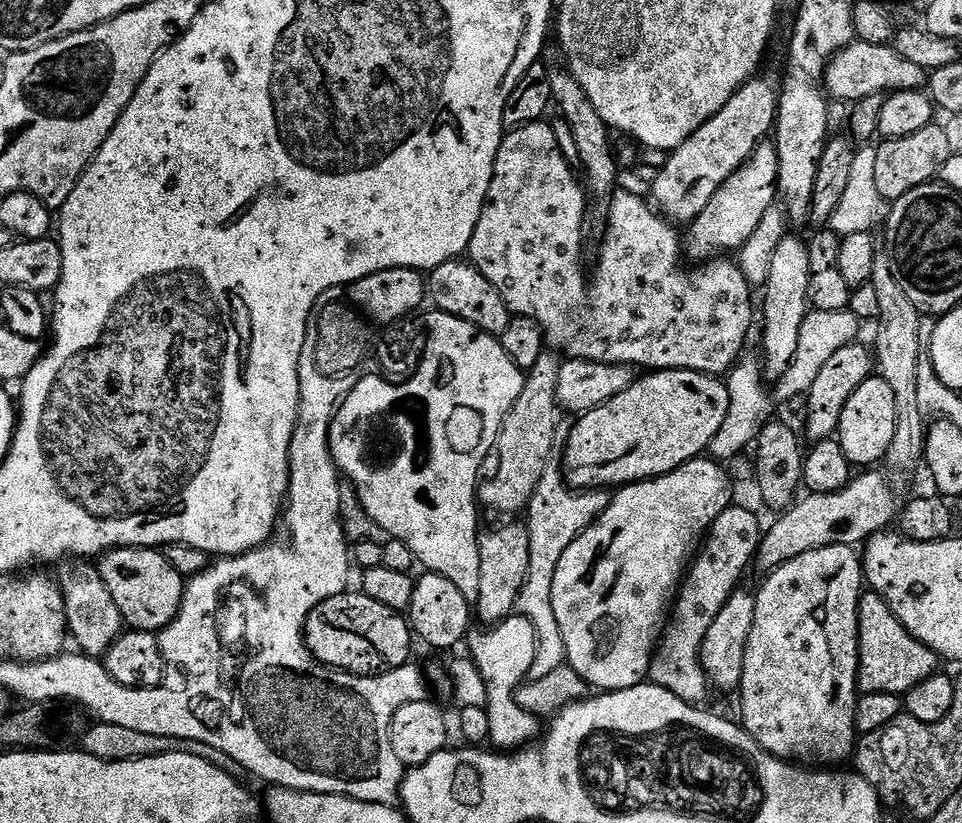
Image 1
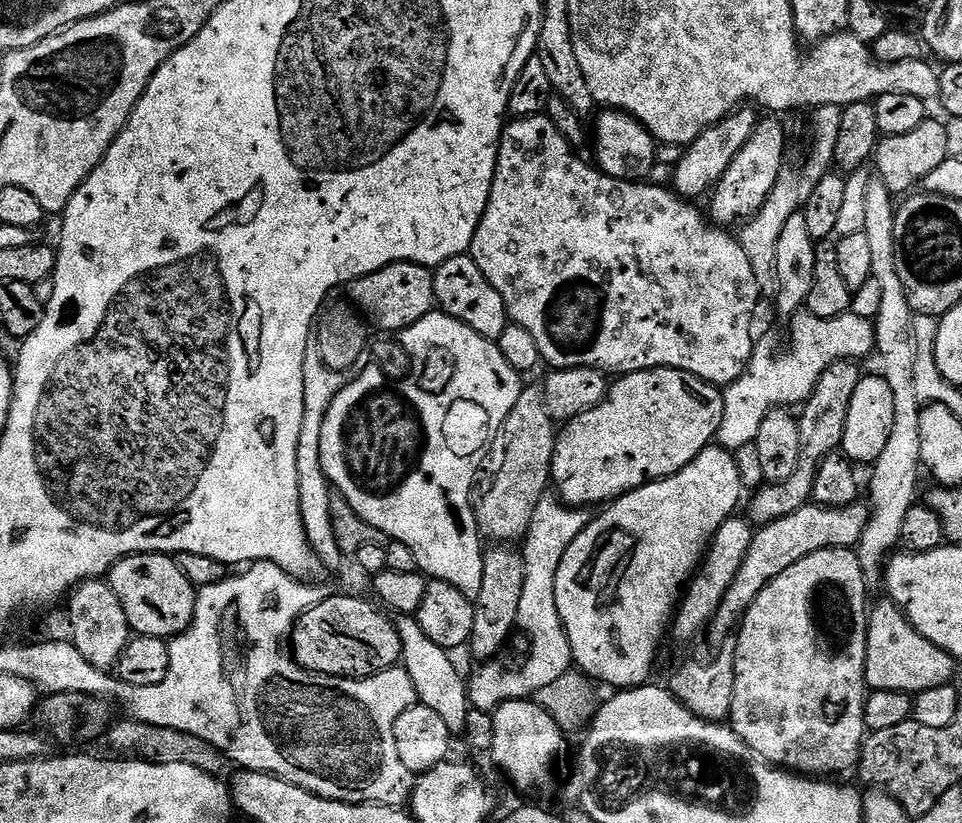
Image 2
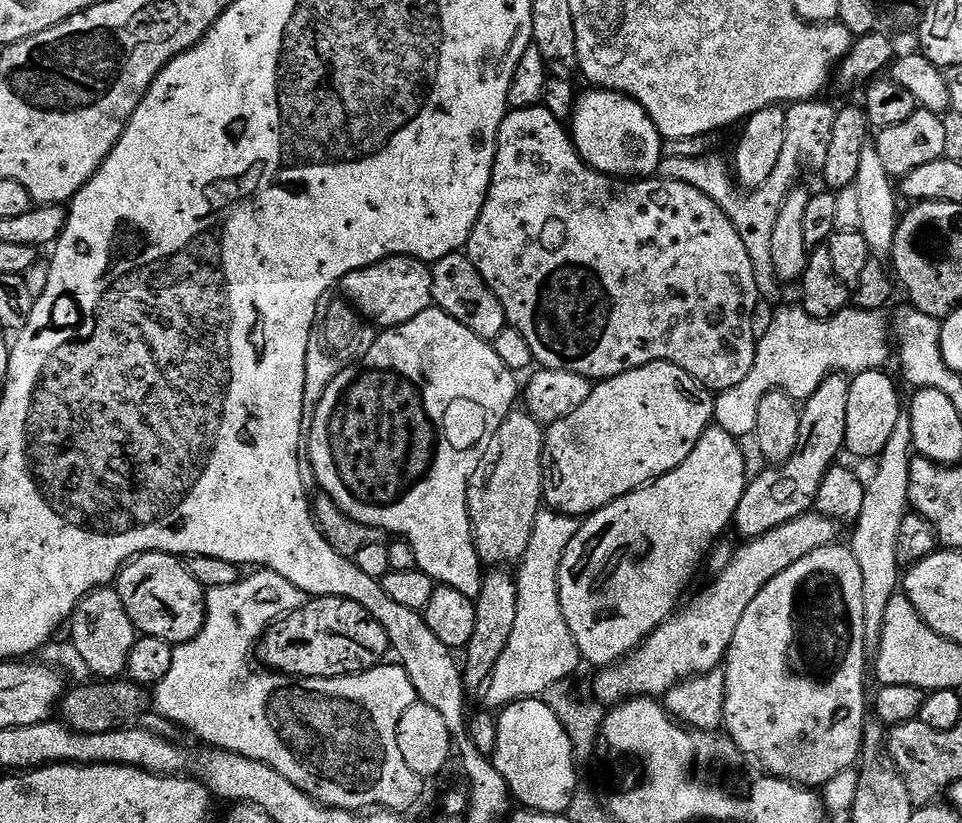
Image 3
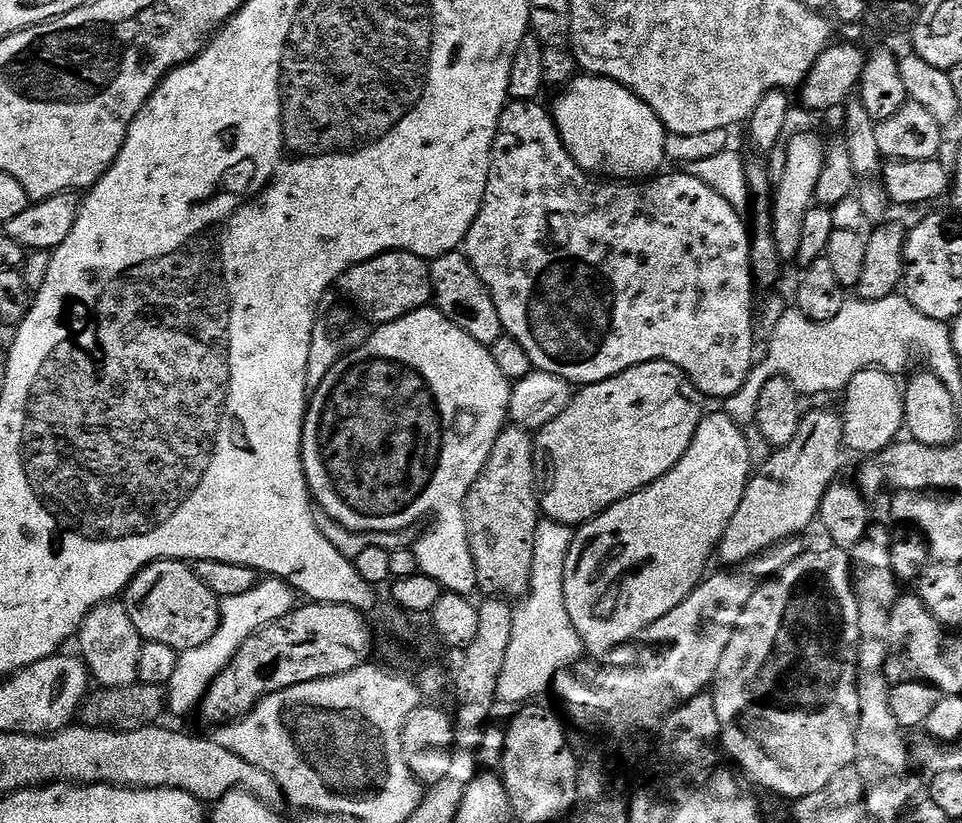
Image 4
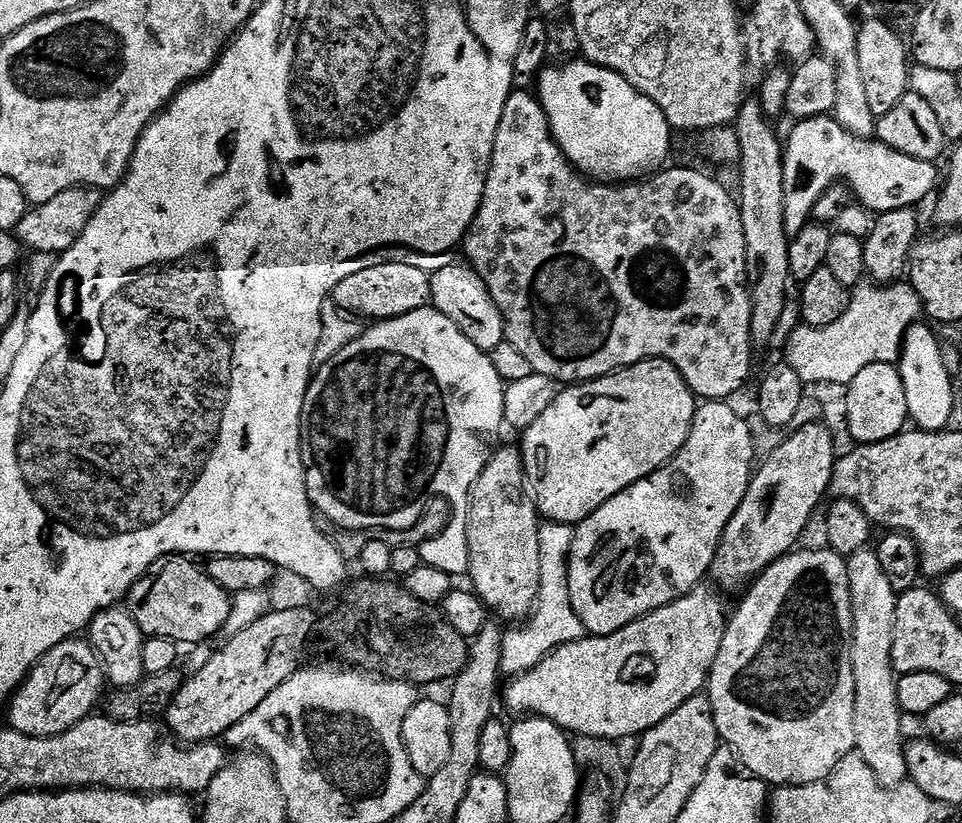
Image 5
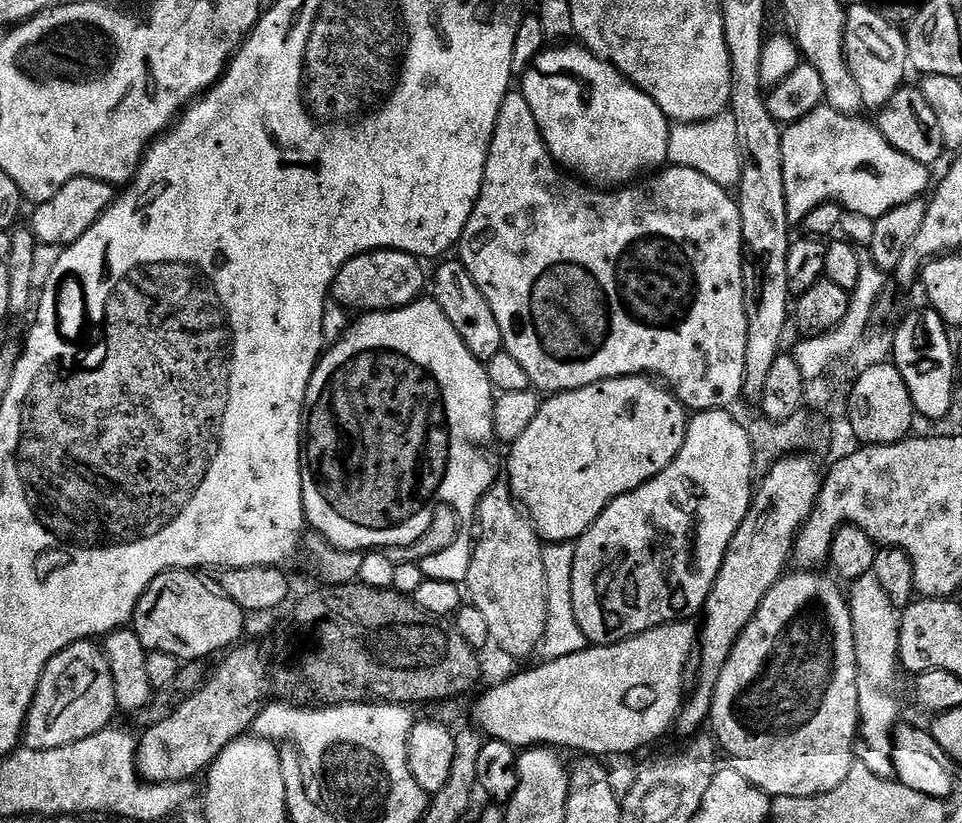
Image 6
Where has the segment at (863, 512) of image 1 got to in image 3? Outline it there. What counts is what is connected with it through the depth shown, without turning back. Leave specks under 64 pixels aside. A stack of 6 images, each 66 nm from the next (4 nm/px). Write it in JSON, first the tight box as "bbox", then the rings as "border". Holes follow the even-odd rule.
{"bbox":[592,511,838,706],"border":[[[810,511],[756,540],[741,543],[741,548],[739,545],[732,553],[730,566],[718,573],[713,579],[716,581],[689,608],[681,607],[659,624],[639,648],[595,673],[596,681],[592,684],[595,699],[605,706],[615,706],[633,698],[663,698],[680,681],[719,669],[750,602],[782,570],[790,570],[794,562],[806,558],[806,554],[814,554],[822,546],[837,543],[836,532],[838,525],[833,520]]]}

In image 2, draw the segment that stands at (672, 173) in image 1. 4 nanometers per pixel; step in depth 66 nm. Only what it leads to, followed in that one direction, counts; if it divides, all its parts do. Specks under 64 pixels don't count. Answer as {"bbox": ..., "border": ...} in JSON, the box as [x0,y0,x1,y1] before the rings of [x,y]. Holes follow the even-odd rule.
{"bbox":[674,106,758,198],"border":[[[741,106],[731,112],[726,118],[722,118],[717,124],[711,124],[697,140],[692,141],[683,149],[684,157],[675,161],[674,191],[676,195],[685,198],[696,198],[715,188],[717,182],[726,174],[730,162],[734,162],[734,154],[746,146],[746,138],[754,134],[758,112],[755,107]]]}

